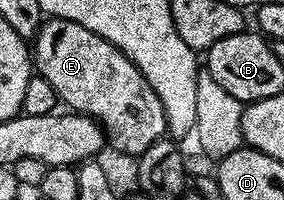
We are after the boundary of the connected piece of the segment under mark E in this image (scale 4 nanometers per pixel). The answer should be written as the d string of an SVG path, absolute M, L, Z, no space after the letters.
M46 19L37 31L37 39L32 41L31 60L35 65L36 75L51 82L58 101L69 107L66 109L89 116L100 124L110 149L113 147L125 156L136 158L145 153L147 146L166 135L165 115L159 102L159 94L155 94L155 90L151 90L151 86L146 84L135 62L131 62L131 58L127 58L111 42L99 38L99 34L70 20Z

